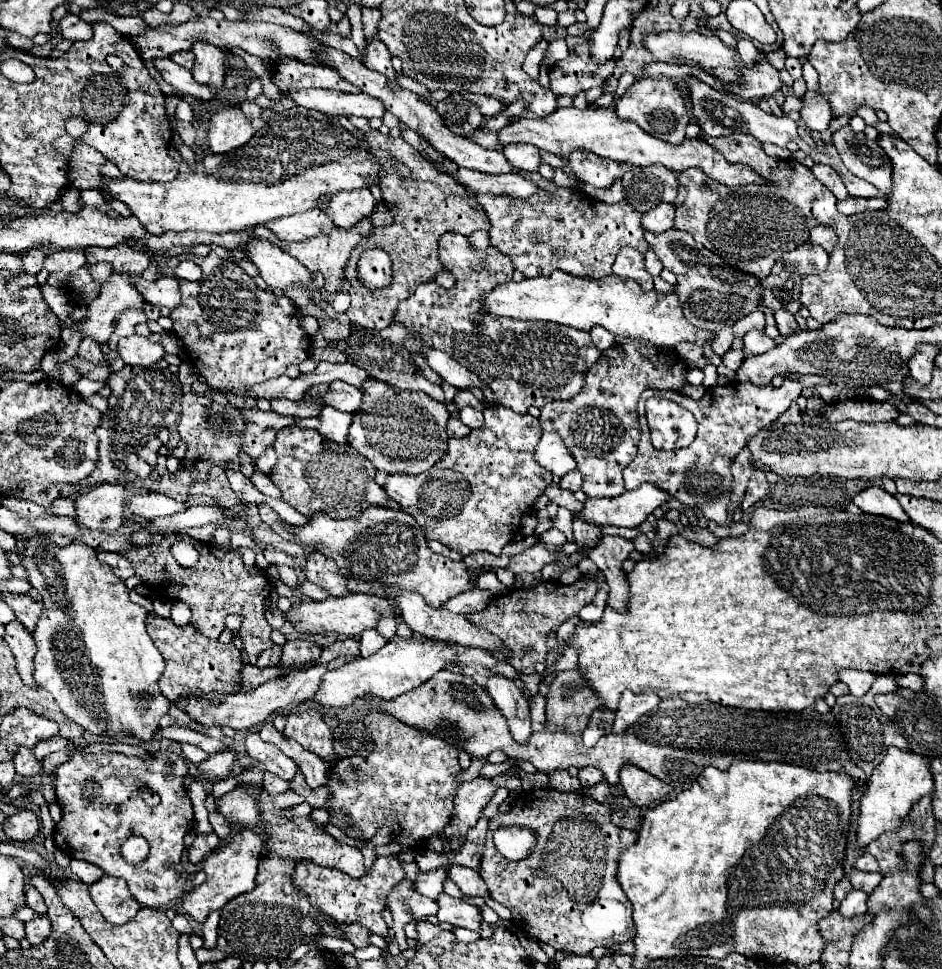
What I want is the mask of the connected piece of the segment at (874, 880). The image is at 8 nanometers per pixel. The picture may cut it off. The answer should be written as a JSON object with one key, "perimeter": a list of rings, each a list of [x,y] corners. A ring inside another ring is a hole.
{"perimeter":[[[853,869],[849,881],[855,889],[861,889],[865,893],[871,893],[879,883],[881,883],[883,875],[881,873],[865,873],[865,871],[859,871],[859,869]]]}

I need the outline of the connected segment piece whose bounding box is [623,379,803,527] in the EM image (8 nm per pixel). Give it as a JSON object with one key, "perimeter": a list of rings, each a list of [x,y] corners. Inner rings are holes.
{"perimeter":[[[785,379],[781,387],[771,387],[771,385],[757,387],[749,383],[731,381],[727,385],[709,387],[701,401],[681,397],[675,391],[655,391],[655,389],[643,391],[639,397],[641,441],[635,459],[623,469],[625,489],[633,491],[643,483],[651,483],[661,491],[669,493],[673,499],[677,499],[685,509],[689,511],[699,509],[707,521],[715,521],[723,527],[733,525],[735,521],[733,515],[729,513],[729,489],[733,485],[733,477],[731,477],[733,457],[737,457],[737,453],[745,447],[745,441],[749,441],[753,433],[759,433],[761,429],[765,429],[765,425],[771,425],[781,413],[785,413],[791,401],[795,401],[801,395],[801,391],[803,387],[793,379]],[[649,397],[667,397],[695,415],[699,429],[697,429],[697,439],[689,447],[677,451],[665,451],[665,453],[653,449],[649,441],[647,419],[645,419],[645,401]]]}

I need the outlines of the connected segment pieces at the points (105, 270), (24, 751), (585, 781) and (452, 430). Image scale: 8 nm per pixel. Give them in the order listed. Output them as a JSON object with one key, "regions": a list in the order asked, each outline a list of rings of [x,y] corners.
{"regions":[[[[97,263],[89,267],[89,275],[93,277],[93,281],[97,281],[99,285],[105,285],[105,281],[113,275],[113,267],[109,263]]],[[[21,747],[15,753],[13,763],[15,763],[17,775],[21,775],[21,777],[37,777],[41,773],[41,763],[35,759],[33,751],[27,747]]],[[[583,767],[583,769],[579,769],[579,775],[577,777],[579,777],[579,781],[581,781],[583,787],[593,787],[599,781],[603,781],[601,771],[597,767]]],[[[449,419],[447,433],[449,433],[449,437],[465,437],[471,433],[471,429],[465,423],[461,423],[459,419]]]]}

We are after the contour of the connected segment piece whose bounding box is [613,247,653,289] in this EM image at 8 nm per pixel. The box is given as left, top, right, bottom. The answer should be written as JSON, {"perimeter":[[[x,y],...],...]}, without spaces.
{"perimeter":[[[621,247],[613,263],[613,273],[619,277],[633,277],[643,289],[653,289],[653,277],[645,269],[645,259],[633,247]]]}

